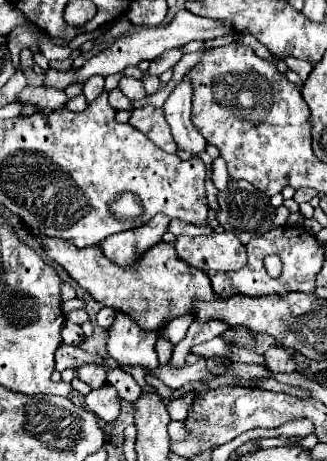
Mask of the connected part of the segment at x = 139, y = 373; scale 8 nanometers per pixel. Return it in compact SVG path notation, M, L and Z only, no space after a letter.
M120 366L120 368L128 373L130 373L133 378L135 379L135 381L138 383L138 385L144 390L144 391L149 391L149 393L151 393L151 391L155 391L155 389L148 385L146 382L146 374L147 374L147 370L141 366L131 366L131 367L123 367Z

